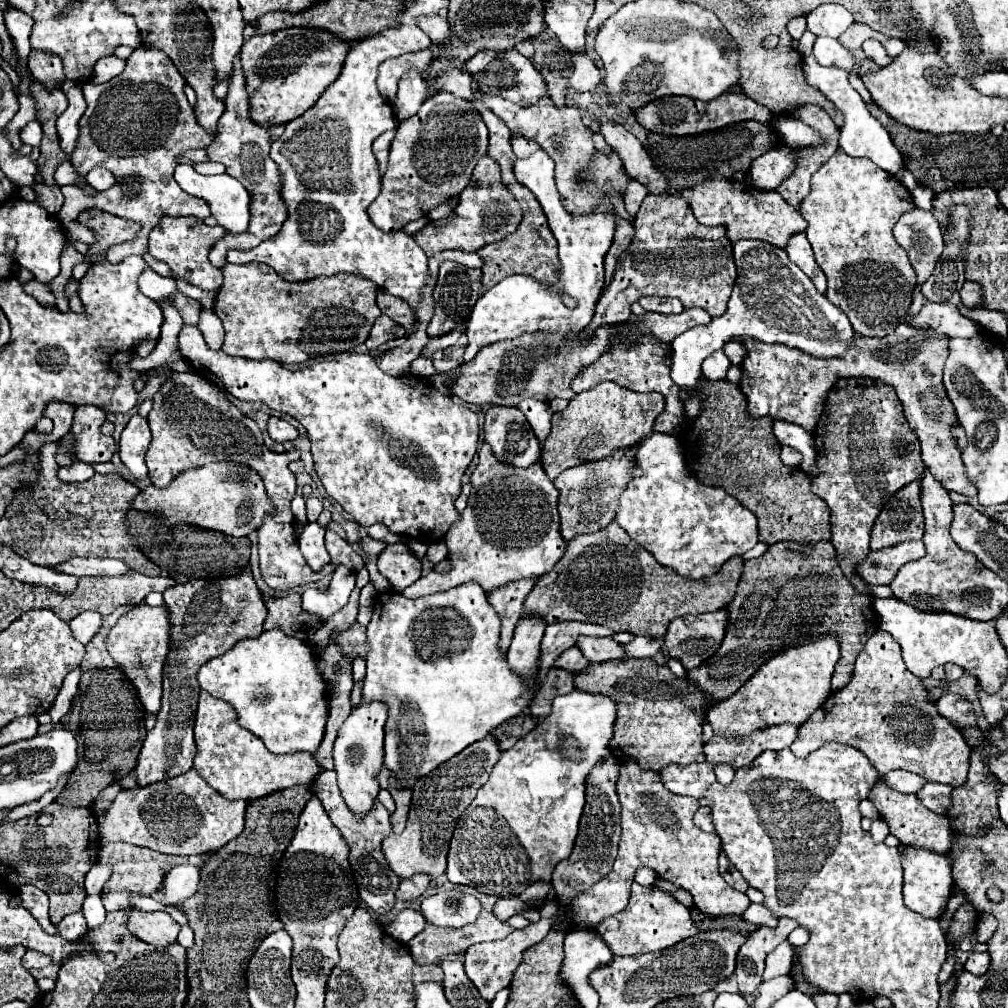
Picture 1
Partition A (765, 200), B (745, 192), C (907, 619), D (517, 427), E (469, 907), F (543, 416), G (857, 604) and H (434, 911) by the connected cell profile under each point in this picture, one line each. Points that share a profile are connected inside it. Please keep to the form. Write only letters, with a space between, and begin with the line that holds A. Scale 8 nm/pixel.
A B
C
D
E H
F
G

